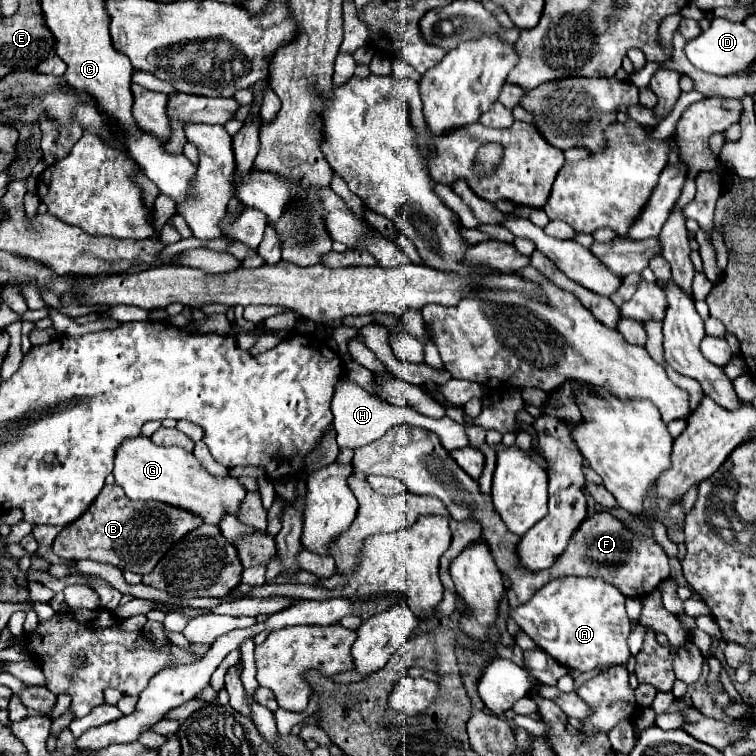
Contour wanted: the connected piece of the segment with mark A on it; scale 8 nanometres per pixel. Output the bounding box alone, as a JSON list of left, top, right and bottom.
[511,578,632,672]

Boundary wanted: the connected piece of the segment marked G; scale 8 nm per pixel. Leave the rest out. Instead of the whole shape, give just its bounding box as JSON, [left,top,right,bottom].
[113,436,247,526]

